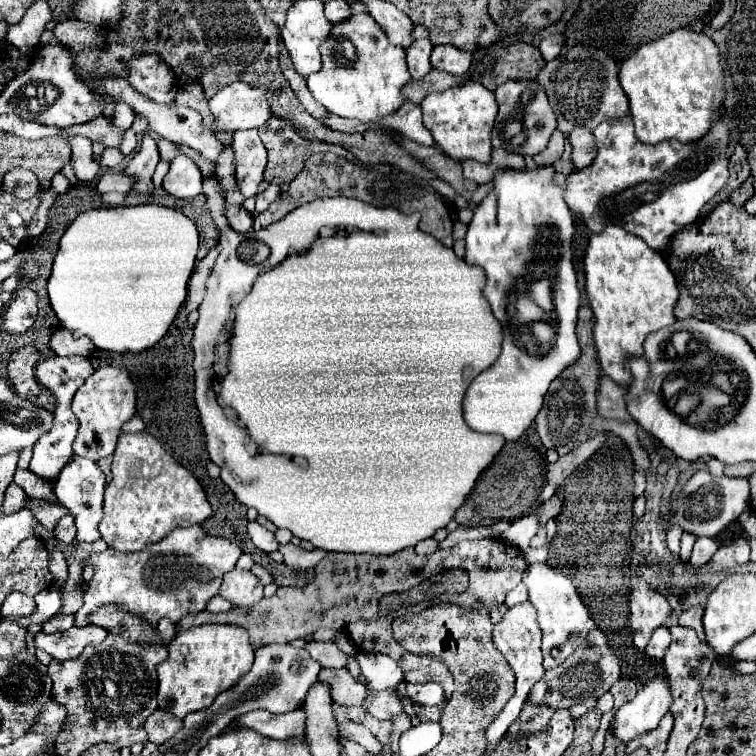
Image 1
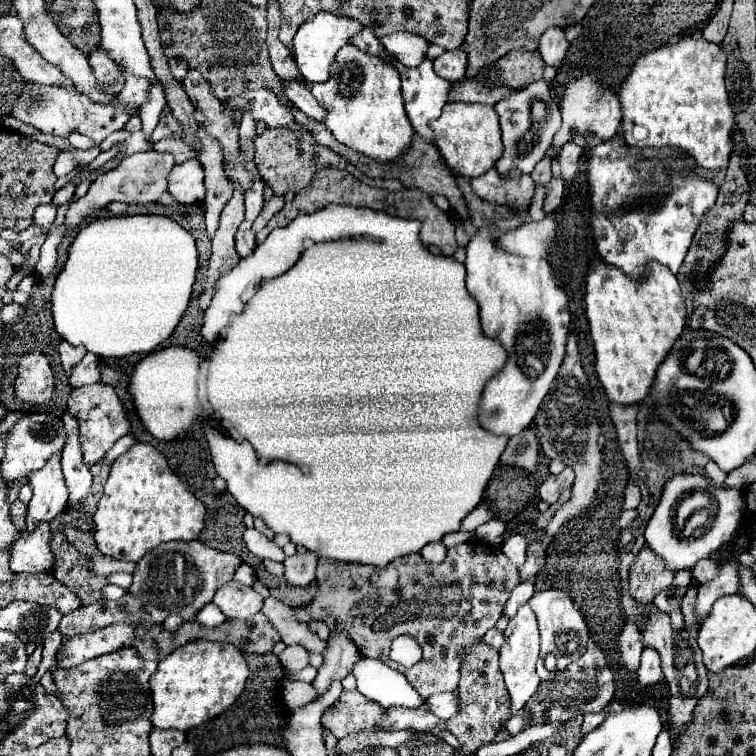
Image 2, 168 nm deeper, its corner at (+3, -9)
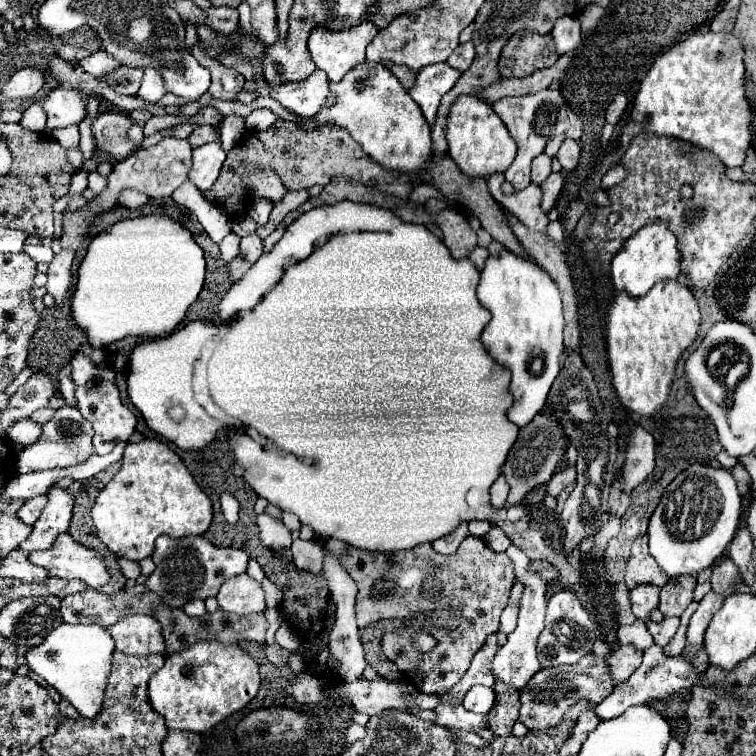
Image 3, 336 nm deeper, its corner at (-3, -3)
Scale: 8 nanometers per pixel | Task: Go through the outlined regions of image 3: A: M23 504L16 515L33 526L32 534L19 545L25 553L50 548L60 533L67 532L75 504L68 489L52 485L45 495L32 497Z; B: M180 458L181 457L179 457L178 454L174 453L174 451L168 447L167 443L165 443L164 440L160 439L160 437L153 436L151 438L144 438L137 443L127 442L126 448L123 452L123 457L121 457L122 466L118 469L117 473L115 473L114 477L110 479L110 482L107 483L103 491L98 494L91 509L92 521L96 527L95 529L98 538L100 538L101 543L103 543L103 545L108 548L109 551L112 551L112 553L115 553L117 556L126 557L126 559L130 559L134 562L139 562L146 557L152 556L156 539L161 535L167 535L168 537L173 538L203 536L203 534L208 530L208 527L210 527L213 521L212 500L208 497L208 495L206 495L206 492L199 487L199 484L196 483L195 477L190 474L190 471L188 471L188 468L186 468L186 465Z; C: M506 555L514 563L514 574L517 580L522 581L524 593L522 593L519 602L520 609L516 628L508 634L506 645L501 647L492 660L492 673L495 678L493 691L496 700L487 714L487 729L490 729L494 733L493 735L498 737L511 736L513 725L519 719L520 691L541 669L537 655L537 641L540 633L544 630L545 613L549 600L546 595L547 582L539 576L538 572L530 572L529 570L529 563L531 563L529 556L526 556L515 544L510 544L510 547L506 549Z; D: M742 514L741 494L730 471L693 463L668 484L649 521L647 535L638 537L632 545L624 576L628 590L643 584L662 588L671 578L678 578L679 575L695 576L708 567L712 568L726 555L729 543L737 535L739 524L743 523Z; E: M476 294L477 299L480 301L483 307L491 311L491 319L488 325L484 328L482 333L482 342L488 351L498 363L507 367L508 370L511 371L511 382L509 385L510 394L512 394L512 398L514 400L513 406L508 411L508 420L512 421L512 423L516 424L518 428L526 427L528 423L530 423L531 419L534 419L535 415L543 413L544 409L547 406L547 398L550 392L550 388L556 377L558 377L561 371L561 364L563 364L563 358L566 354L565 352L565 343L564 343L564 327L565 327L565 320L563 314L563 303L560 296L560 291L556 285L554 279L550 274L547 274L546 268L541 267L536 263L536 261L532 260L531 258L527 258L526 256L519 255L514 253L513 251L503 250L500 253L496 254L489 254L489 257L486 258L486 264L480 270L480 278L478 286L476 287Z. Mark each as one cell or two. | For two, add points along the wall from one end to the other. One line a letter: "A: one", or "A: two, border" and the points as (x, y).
A: two, border (45, 495), (45, 504), (33, 525)
B: one
C: two, border (495, 678), (499, 678), (507, 685), (519, 691)
D: two, border (647, 535), (649, 554), (669, 579)
E: one

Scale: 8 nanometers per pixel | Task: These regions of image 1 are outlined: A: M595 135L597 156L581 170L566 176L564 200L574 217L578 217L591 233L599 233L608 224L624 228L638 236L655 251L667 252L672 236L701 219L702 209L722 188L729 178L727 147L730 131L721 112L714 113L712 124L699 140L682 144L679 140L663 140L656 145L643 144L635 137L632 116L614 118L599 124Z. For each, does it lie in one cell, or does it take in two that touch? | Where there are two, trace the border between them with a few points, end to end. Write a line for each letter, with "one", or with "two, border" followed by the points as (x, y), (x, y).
A: one

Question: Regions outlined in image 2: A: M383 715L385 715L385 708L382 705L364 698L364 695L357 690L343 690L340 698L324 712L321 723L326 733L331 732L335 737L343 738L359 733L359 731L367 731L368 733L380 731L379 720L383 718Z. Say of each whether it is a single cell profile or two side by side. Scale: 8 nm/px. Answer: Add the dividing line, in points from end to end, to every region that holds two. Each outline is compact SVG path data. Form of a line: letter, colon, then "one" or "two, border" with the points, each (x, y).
A: one

